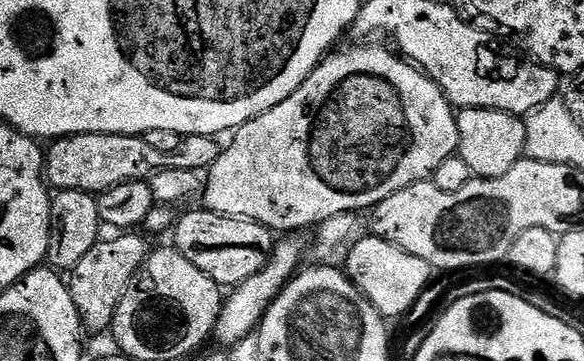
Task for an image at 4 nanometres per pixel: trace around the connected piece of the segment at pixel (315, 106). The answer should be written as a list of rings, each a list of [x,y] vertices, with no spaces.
[[[370,43],[354,44],[358,45],[352,46],[351,49],[339,48],[337,51],[331,52],[321,65],[317,65],[310,72],[308,79],[304,79],[300,88],[292,95],[288,95],[288,99],[284,99],[284,103],[272,107],[267,113],[262,113],[256,119],[242,125],[229,138],[229,140],[231,139],[230,146],[227,149],[225,146],[219,152],[216,163],[211,165],[206,173],[206,187],[200,194],[201,204],[205,208],[211,209],[213,213],[223,213],[225,217],[246,217],[250,221],[266,226],[271,231],[290,235],[298,231],[294,229],[306,229],[309,225],[317,227],[323,221],[338,217],[342,213],[354,215],[357,214],[357,209],[373,210],[375,205],[388,199],[388,195],[396,195],[396,191],[417,181],[433,178],[436,167],[440,167],[440,163],[444,163],[444,159],[457,154],[458,119],[455,106],[451,105],[446,98],[445,91],[417,65],[410,64],[405,57],[395,52],[389,44],[387,44],[388,46],[366,45]]]

